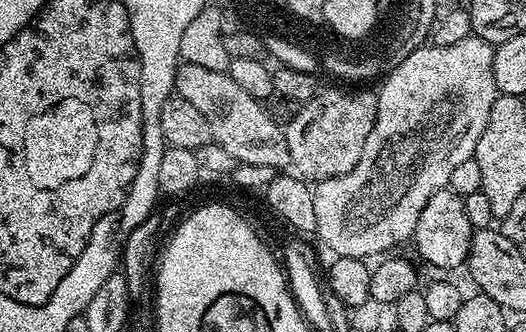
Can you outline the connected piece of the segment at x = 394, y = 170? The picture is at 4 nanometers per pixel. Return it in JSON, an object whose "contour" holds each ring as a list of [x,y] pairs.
{"contour":[[[470,36],[462,39],[462,43],[454,43],[451,47],[438,47],[431,43],[425,43],[412,54],[407,55],[402,63],[391,69],[391,72],[383,78],[377,97],[377,121],[373,130],[366,138],[366,145],[362,149],[362,155],[352,171],[348,174],[338,175],[336,178],[327,178],[324,181],[315,182],[312,194],[314,195],[314,215],[318,219],[318,227],[315,236],[324,240],[324,245],[338,257],[362,257],[376,259],[387,254],[395,245],[411,242],[412,232],[418,223],[418,215],[422,215],[422,207],[426,207],[426,199],[434,195],[439,189],[448,188],[450,174],[454,172],[466,159],[475,157],[478,139],[482,131],[486,131],[486,119],[490,119],[490,107],[494,107],[494,99],[498,96],[498,90],[494,81],[493,46],[488,45],[478,36]]]}

